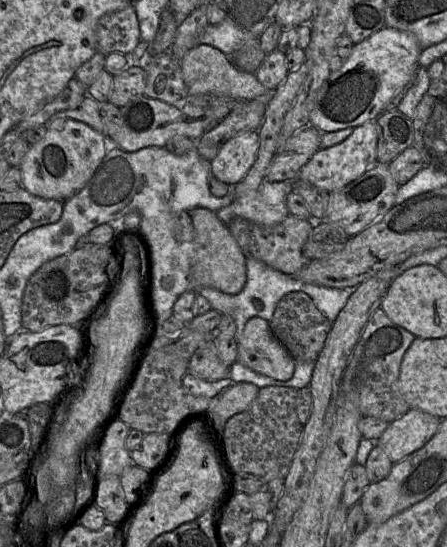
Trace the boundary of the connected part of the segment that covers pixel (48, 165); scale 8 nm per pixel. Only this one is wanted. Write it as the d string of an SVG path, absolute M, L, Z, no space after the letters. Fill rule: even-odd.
M68 119L62 130L48 128L45 136L29 147L19 166L23 187L38 197L65 201L87 184L110 144L105 134L81 121Z

